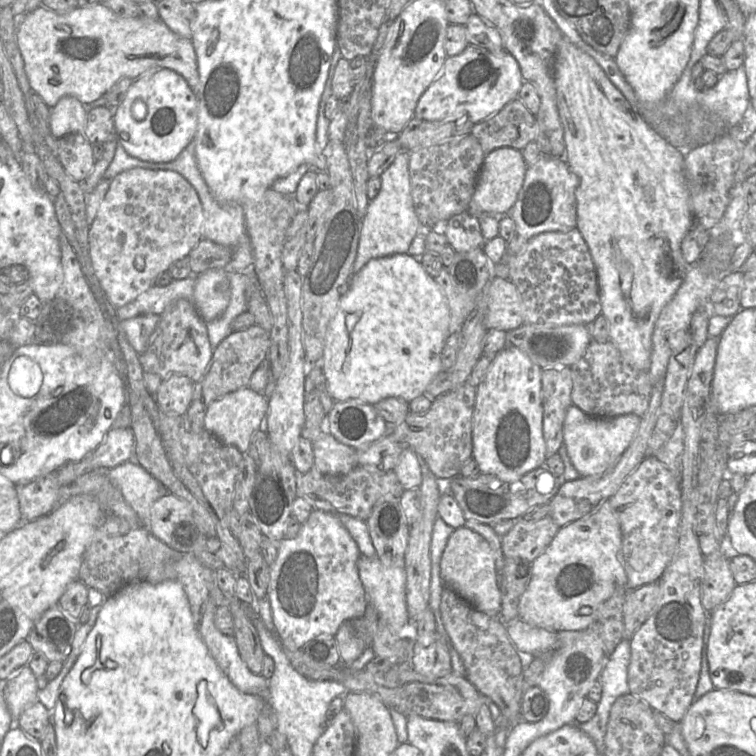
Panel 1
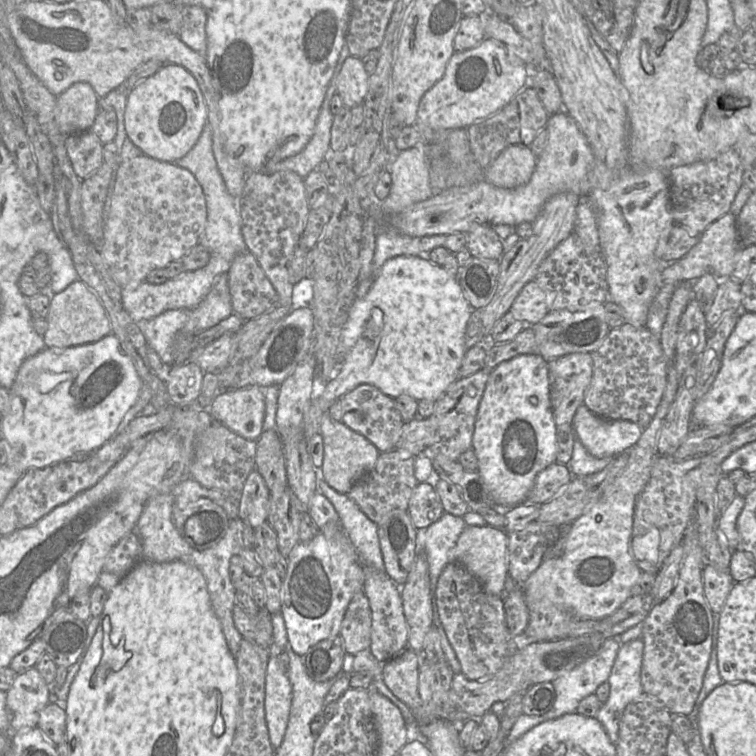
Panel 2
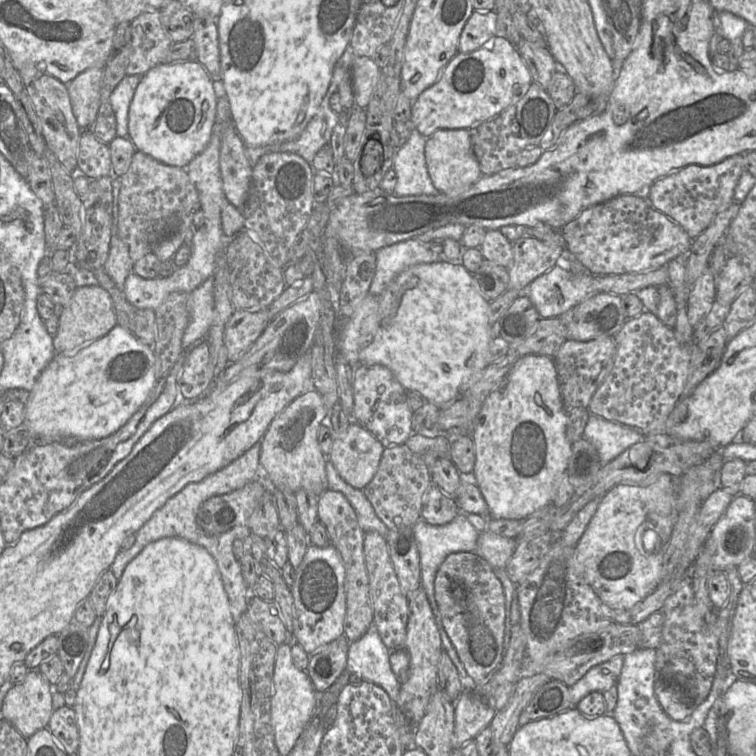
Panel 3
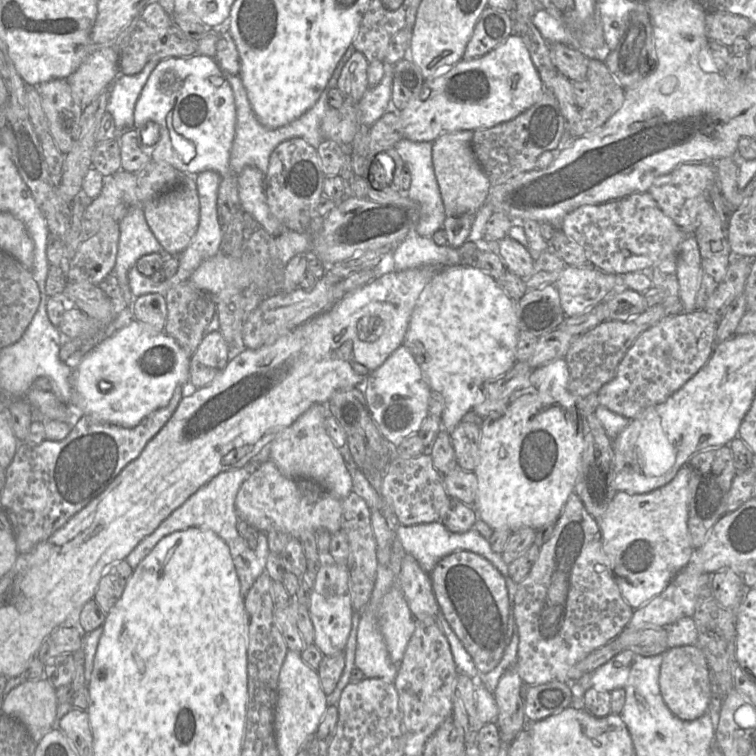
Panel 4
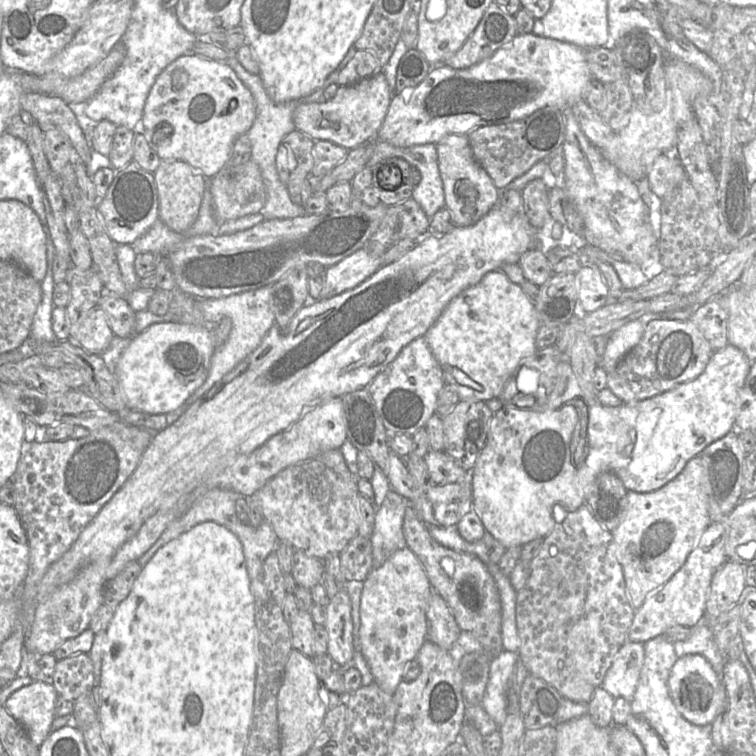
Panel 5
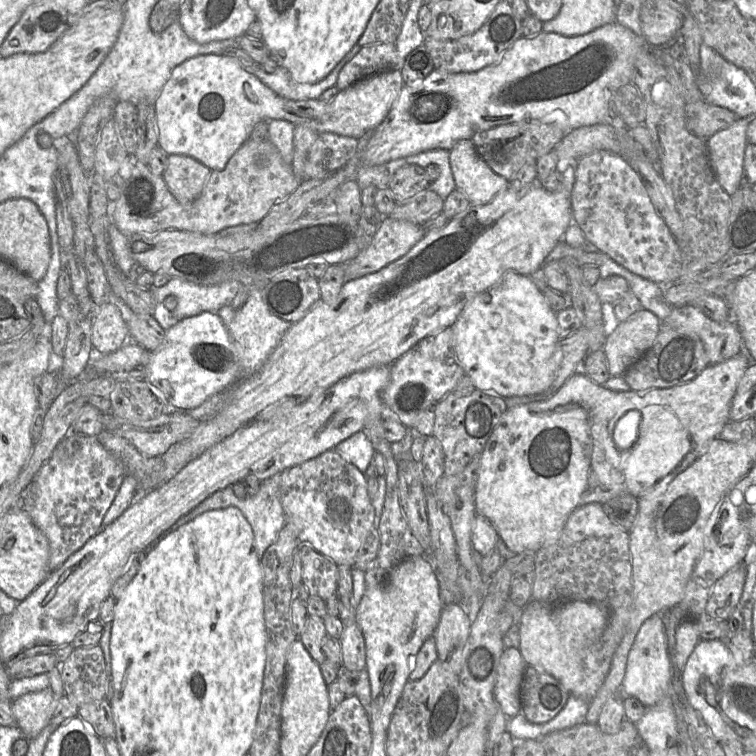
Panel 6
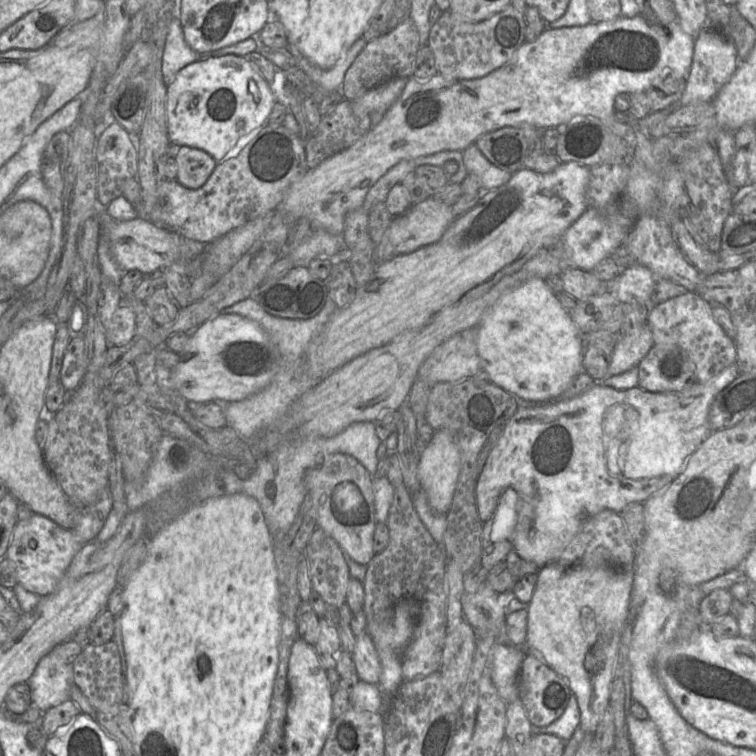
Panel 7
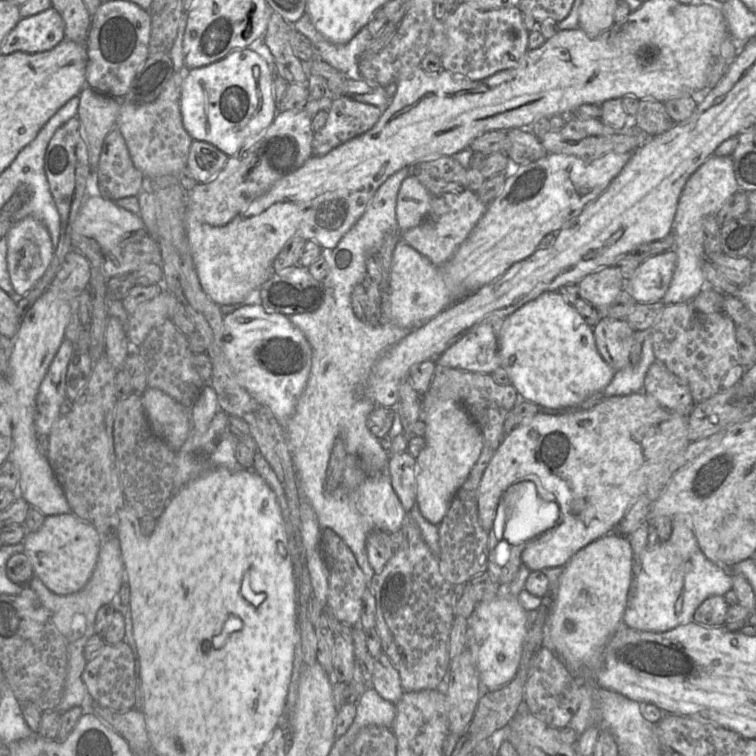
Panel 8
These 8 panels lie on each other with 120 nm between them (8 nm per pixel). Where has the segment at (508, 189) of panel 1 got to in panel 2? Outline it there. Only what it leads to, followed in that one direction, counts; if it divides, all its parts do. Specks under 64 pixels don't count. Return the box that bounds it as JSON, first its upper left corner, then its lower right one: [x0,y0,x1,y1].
[483,145,537,188]

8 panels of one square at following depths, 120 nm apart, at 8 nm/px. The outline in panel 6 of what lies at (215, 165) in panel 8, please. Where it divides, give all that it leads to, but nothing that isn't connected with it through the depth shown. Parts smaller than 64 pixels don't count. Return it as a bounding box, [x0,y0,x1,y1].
[162,154,211,204]

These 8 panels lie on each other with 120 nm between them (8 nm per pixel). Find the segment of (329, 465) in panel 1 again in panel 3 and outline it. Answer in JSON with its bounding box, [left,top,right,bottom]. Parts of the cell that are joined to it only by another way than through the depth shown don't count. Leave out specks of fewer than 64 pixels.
[328,421,384,490]

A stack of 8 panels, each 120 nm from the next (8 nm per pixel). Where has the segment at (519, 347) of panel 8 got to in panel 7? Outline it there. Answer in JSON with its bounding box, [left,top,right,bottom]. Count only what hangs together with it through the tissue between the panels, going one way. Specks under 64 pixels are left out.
[476,278,653,403]

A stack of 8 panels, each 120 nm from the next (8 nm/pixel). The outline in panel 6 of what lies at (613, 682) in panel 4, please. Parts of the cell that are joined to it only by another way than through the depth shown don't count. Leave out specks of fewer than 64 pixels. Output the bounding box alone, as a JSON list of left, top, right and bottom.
[621,610,670,707]

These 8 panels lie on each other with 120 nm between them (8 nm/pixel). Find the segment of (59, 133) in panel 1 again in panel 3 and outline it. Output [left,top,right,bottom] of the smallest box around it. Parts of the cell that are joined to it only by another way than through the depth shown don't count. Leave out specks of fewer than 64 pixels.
[67,67,104,130]

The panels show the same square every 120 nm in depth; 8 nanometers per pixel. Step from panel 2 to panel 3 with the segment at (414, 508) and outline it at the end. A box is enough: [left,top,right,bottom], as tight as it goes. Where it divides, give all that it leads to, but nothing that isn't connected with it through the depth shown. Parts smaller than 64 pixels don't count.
[421,484,459,525]

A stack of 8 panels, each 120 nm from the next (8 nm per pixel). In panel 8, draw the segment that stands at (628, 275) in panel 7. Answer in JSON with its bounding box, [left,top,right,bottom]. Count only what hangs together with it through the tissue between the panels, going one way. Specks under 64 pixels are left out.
[624,249,676,303]

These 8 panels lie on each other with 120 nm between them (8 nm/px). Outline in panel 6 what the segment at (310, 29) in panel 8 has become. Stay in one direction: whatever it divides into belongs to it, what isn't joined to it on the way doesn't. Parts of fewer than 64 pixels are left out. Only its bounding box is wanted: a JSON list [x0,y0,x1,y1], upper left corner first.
[242,43,360,100]

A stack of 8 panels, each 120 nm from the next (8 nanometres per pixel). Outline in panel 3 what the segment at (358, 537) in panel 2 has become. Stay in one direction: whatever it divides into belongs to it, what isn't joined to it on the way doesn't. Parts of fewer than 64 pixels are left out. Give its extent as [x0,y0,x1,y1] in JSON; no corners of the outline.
[326,461,390,537]

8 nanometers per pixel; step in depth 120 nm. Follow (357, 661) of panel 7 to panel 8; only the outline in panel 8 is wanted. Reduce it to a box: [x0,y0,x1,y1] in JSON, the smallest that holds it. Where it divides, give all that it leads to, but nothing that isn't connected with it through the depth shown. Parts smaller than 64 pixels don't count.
[372,652,404,705]

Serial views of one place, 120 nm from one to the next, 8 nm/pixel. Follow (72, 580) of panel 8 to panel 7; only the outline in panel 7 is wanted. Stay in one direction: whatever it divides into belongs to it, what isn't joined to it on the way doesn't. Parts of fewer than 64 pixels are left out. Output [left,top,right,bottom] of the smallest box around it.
[5,513,82,596]

